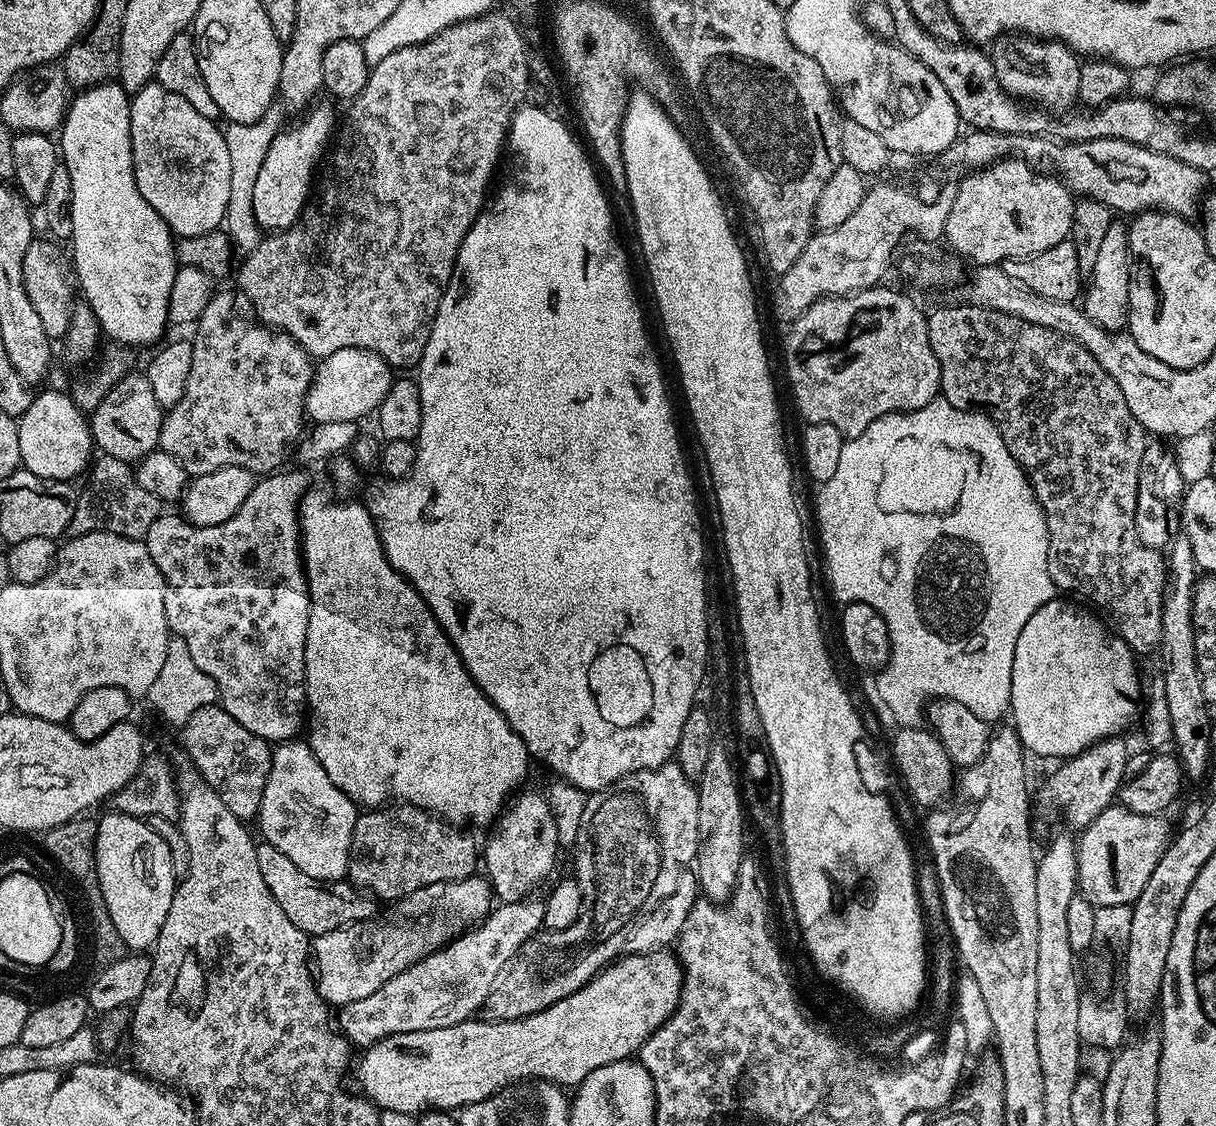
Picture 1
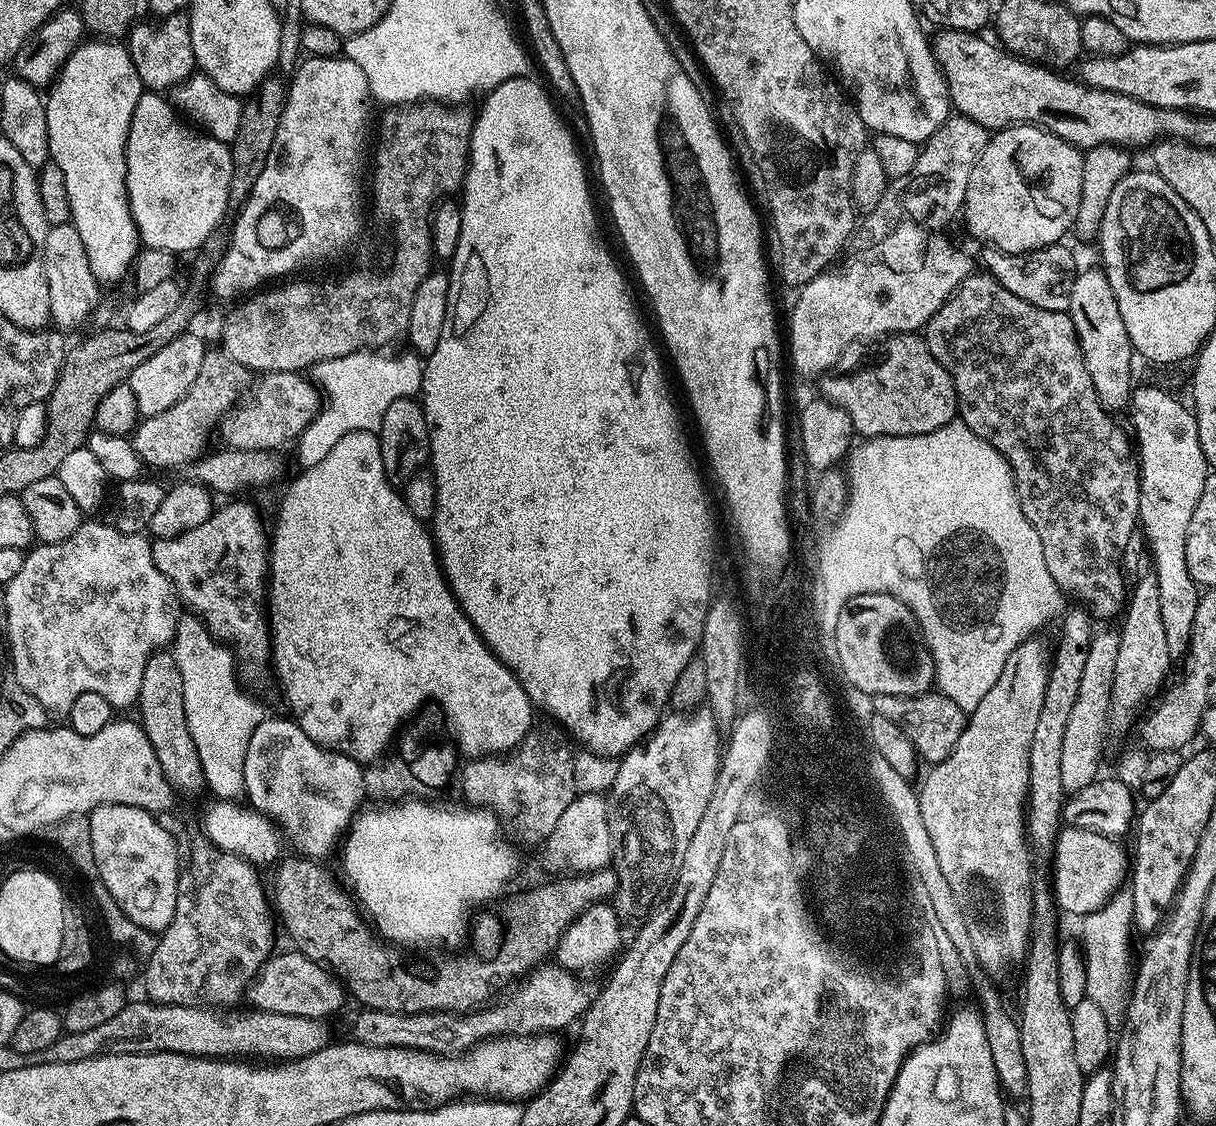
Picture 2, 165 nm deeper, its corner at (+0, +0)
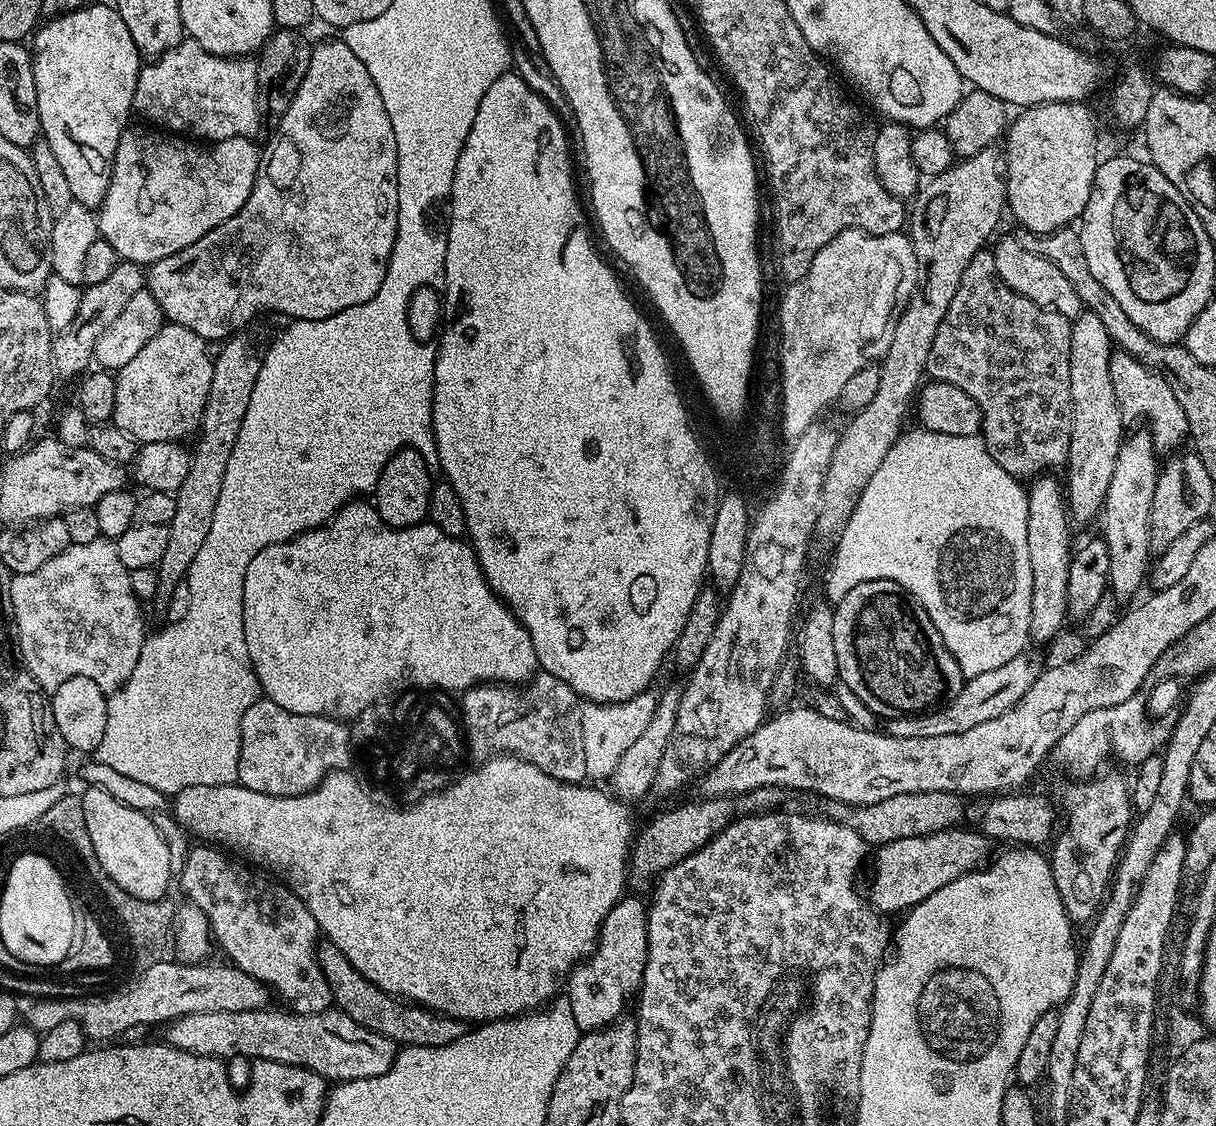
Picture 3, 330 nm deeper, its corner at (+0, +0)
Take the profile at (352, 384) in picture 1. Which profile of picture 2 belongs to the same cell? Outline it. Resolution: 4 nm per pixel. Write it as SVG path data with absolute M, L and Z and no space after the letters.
M266 372L251 385L250 395L218 425L223 443L238 450L275 452L283 444L295 441L322 407L322 392L307 375L299 372Z

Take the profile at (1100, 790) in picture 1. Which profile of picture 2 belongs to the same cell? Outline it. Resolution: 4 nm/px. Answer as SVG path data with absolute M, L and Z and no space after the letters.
M1155 574L1144 575L1135 577L1136 585L1133 588L1131 585L1130 599L1123 609L1122 619L1118 624L1120 641L1118 658L1115 659L1114 665L1114 690L1110 713L1110 724L1113 729L1130 727L1132 719L1134 724L1137 719L1136 707L1147 696L1155 697L1161 691L1165 683L1164 671L1174 664L1170 646L1166 646L1166 628L1162 626L1162 610L1158 607L1158 578Z

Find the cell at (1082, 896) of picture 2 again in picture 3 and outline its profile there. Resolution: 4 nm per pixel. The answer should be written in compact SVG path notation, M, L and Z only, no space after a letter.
M953 826L925 836L898 838L889 844L879 845L875 849L876 857L875 852L871 857L872 881L868 884L868 892L866 888L872 907L881 914L903 913L930 898L930 894L942 890L942 886L981 867L989 859L989 837L983 836L979 830L964 827Z

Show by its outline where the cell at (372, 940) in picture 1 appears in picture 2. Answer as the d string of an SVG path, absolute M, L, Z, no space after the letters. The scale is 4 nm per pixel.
M287 950L279 956L273 954L268 957L267 962L260 968L260 973L252 981L246 996L250 1001L251 1007L262 1012L273 1012L274 1014L294 1014L295 1016L305 1016L315 1020L324 1020L332 1016L346 1001L346 989L339 979L325 965L318 964L316 961L306 958L300 952Z

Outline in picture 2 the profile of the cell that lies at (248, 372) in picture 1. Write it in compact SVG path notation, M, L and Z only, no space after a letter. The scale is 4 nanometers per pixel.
M205 351L202 370L198 370L198 378L194 378L194 386L190 386L188 393L174 406L170 406L170 410L143 417L132 431L130 439L141 465L180 470L185 464L195 463L205 455L204 443L208 440L208 431L211 428L213 431L241 403L249 388L248 369L238 366L238 362L225 356L223 351Z

